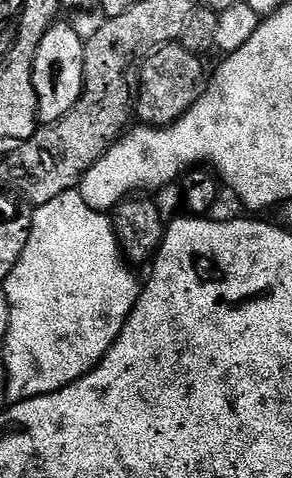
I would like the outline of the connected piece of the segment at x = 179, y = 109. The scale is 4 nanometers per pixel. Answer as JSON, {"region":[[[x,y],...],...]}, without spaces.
{"region":[[[182,43],[163,44],[161,48],[154,49],[146,61],[142,64],[140,73],[140,83],[136,93],[136,116],[143,125],[165,126],[171,124],[173,120],[179,120],[187,110],[193,106],[202,94],[204,87],[204,76],[202,80],[203,57],[188,50]]]}

